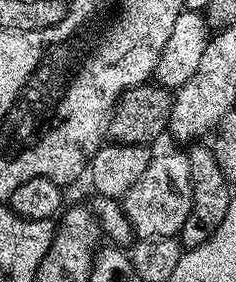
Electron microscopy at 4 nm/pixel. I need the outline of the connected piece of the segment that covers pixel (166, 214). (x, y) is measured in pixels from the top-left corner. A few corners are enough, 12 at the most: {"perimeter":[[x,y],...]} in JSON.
{"perimeter":[[157,154],[123,197],[138,237],[177,236],[188,171]]}

